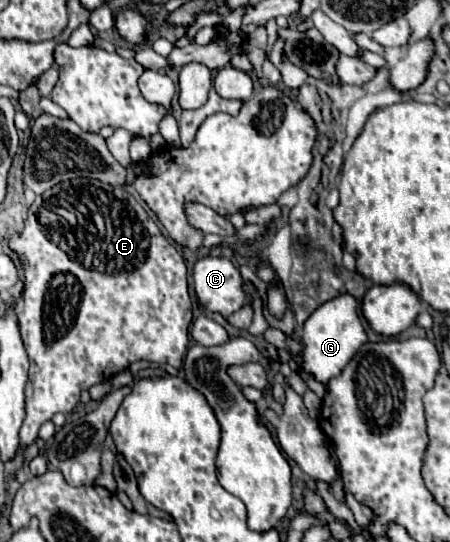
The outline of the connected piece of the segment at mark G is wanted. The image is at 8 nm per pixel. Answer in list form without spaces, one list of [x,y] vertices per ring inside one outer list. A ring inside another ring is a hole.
[[[341,294],[317,308],[313,316],[303,324],[303,352],[301,352],[301,368],[311,374],[317,382],[327,384],[333,376],[339,376],[347,362],[355,356],[361,344],[367,342],[365,330],[355,310],[355,300],[349,294]]]

